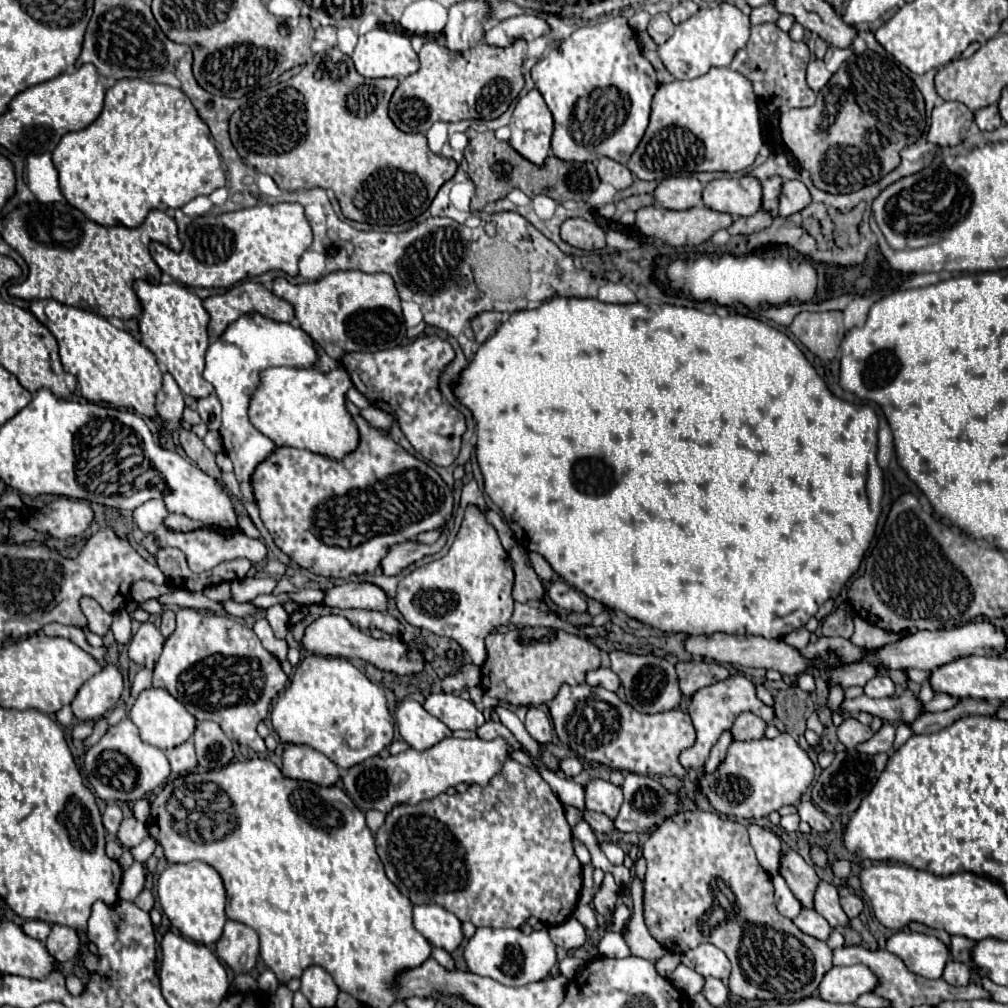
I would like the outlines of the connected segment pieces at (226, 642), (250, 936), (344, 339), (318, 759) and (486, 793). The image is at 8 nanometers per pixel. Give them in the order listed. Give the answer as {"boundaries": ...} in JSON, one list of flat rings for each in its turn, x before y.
{"boundaries":[[[182,608,176,614,176,624,156,662,154,688,170,692,196,720,218,722,232,742,266,750,256,726,268,716,272,700,288,684,280,662,260,644,254,630,234,618]],[[228,920,216,944,216,954,236,972,250,972,258,960,258,934,246,924]],[[336,270,316,282,290,284,286,278,274,278,272,292,294,306,300,328,318,342,324,352,340,360,348,352,376,352,400,346,406,340,406,324,394,280,384,274,366,274,360,270]],[[288,746,282,772,288,778,308,780,318,786,334,786,340,780,340,768,330,758,308,746]],[[508,760,504,764,502,772,498,776,494,776,488,786,472,784,464,794,452,794,450,796,444,792,432,800,424,800,424,802,418,802,414,806,408,806,408,804,394,806,392,812,388,812,384,826,374,836,376,836,378,856,386,868,386,876,404,896,410,898,412,904,438,904,438,906,446,908,448,912,456,914,456,918,460,922,472,922,476,928,480,928,480,926,520,928,522,924,526,924,526,920,530,916,538,918,540,922,546,922,546,926,556,926,556,924,566,922,570,918,570,914,576,910,578,894,582,890,582,864,574,854,572,830,566,822,562,802,558,800,558,796,552,792,552,788,546,784,546,780,536,770,530,770,522,764,518,764,516,760]]]}

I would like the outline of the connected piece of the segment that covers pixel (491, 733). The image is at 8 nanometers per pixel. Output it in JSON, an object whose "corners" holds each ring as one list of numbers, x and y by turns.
{"corners":[[486,722,486,724,482,724,478,730,476,730,476,734,482,738,482,740,494,740,494,738,498,738,498,736,504,736,516,750,520,748,520,742,512,736,512,732,506,728,506,726,502,726,500,722]]}

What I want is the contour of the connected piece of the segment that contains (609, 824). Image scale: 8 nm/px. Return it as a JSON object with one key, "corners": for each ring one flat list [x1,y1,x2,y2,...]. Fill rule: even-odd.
{"corners":[[584,812,584,820,590,824,590,828,598,834,612,834,614,832,614,822,610,818,606,818,606,814,598,814,598,812]]}

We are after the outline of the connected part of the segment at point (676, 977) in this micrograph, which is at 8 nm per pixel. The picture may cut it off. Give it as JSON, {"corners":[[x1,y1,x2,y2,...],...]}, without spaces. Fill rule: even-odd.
{"corners":[[678,964,678,968,670,974,668,980,672,982,672,986,676,990,684,992,686,996,698,994,702,990,702,986,704,986,704,978,698,972,694,972,688,966,684,966,684,964]]}

